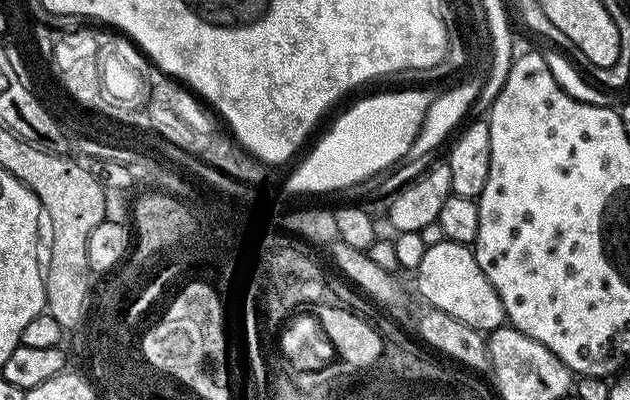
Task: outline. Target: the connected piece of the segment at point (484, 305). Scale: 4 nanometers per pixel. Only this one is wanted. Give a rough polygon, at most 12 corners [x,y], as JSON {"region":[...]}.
{"region":[[428,246],[416,269],[431,308],[489,334],[506,311],[473,247]]}

